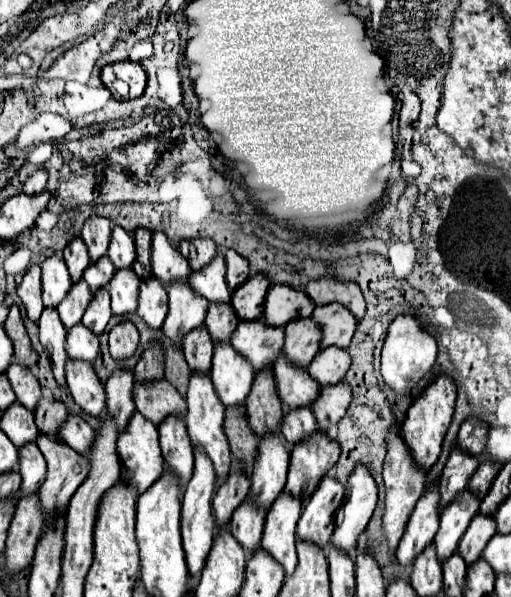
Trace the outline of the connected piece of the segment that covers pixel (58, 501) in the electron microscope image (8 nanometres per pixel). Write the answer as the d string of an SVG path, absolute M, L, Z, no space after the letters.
M39 436L37 446L47 460L47 478L37 492L39 494L39 504L41 504L41 514L43 514L43 530L45 530L45 528L55 526L57 518L65 516L71 496L75 494L75 490L81 486L81 482L89 474L89 462L81 460L81 456L77 456L77 452L73 452L65 442L53 444L53 440L45 440L45 436Z

